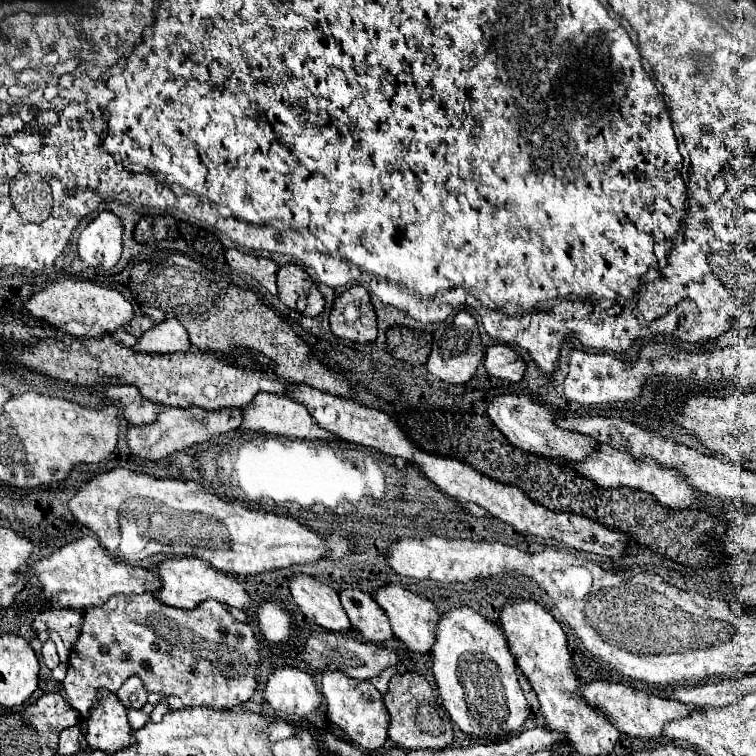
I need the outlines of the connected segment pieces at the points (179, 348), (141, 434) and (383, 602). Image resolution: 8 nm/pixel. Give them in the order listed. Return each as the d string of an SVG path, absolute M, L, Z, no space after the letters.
M167 318L161 324L149 328L139 338L135 348L147 354L173 354L173 352L187 352L191 348L191 342L183 324L175 318Z
M167 406L153 424L145 424L145 426L129 426L127 430L127 444L131 448L133 456L145 458L145 460L161 460L177 450L183 450L187 446L199 444L199 442L207 442L211 436L219 436L223 432L233 432L241 426L243 422L243 408L219 408L219 410L205 410L205 408L173 408Z
M401 584L379 586L379 588L375 588L373 598L385 610L395 638L399 638L413 652L429 652L431 650L431 644L435 640L435 626L437 626L437 620L439 620L439 612L437 612L433 602L401 588Z

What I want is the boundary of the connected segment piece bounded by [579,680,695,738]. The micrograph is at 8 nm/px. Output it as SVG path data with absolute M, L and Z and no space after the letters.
M593 680L589 684L581 684L579 692L581 692L581 698L587 700L587 704L591 704L593 708L599 708L603 714L607 714L609 722L621 734L627 734L627 736L633 736L633 738L659 736L665 722L683 718L691 710L695 710L695 706L687 706L687 704L681 704L681 702L675 702L675 700L665 700L665 698L659 698L659 696L643 692L643 690L637 692L631 686L613 684L613 682L607 682L607 680Z

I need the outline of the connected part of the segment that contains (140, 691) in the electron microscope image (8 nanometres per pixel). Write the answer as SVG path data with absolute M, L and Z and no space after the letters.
M139 676L127 678L125 684L117 690L117 696L127 708L141 708L147 702L147 692L145 692Z

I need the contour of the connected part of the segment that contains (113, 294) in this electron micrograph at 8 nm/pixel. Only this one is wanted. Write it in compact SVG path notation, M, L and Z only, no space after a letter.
M61 280L53 282L45 290L33 294L27 300L21 300L23 308L31 312L37 320L47 322L49 326L59 328L61 332L73 334L73 336L103 336L105 332L113 332L127 324L133 316L133 304L123 298L117 290L101 288L91 282L73 282L73 280Z

